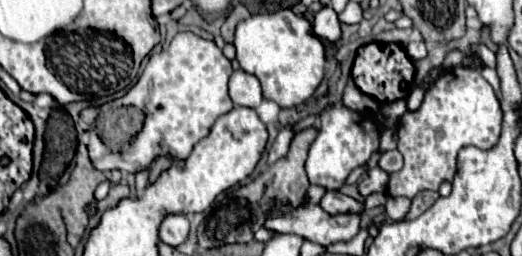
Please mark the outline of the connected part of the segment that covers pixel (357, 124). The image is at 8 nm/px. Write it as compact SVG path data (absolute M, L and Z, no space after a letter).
M330 106L326 112L320 114L318 136L312 142L306 160L306 172L310 182L320 184L326 190L338 190L354 168L370 160L370 156L378 150L378 140L380 140L380 128L372 116L352 112L344 106Z

